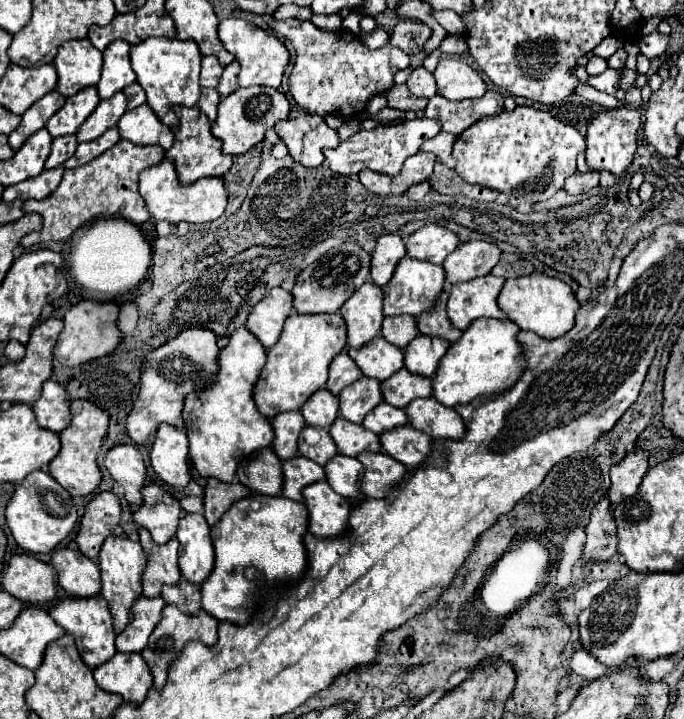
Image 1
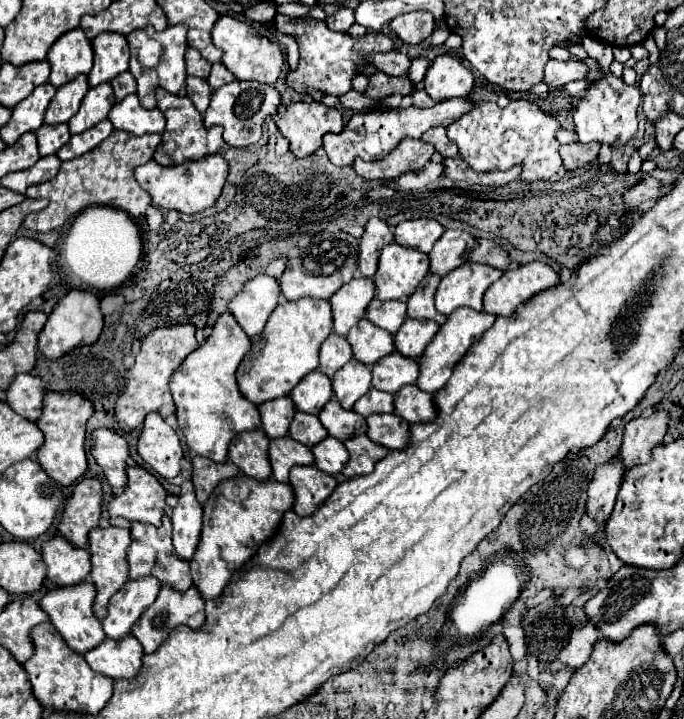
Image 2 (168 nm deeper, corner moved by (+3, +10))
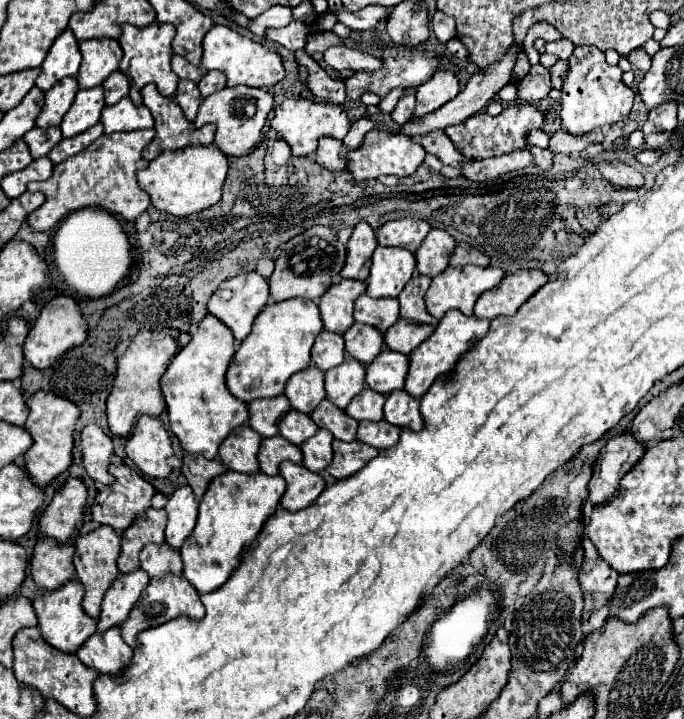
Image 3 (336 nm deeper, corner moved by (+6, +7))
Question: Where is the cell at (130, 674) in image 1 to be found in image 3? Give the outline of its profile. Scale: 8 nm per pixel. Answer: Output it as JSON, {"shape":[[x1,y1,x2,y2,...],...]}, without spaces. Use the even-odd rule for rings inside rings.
{"shape":[[111,627,105,633,95,633,77,651,77,657,89,667,105,675,119,675,125,665,131,663,133,649,121,639,119,627]]}

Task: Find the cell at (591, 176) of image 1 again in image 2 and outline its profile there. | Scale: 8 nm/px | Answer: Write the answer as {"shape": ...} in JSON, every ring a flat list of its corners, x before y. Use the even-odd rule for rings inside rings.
{"shape":[[572,142,572,144,562,144,558,152,564,162,564,168,568,172,574,172,578,168,584,168,586,164,592,164,598,158,598,150,600,150,600,144]]}

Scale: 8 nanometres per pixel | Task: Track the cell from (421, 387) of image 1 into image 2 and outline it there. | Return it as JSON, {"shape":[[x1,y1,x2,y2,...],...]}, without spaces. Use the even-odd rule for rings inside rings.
{"shape":[[390,352,388,356,384,356,382,360,378,360,372,366,372,386,376,390,384,390,384,392,390,392,390,394,396,394,406,384,414,384,416,378,418,378,418,362,412,360,412,358,400,356,400,352]]}

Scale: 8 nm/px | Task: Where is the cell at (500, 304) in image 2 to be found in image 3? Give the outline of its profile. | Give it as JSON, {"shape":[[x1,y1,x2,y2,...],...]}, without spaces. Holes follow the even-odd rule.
{"shape":[[519,269,503,277,503,281,497,287,485,291,477,299,475,315,479,319,489,321,499,315,513,315,547,281,549,277,539,269]]}

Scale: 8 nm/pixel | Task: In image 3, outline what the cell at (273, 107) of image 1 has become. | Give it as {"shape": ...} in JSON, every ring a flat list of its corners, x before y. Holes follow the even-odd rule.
{"shape":[[225,87,201,101,195,125,201,127,205,123,215,123,215,145,229,157,241,157,249,155,261,141,261,129,267,121,269,111,273,109,273,97,265,89,253,89,253,87]]}

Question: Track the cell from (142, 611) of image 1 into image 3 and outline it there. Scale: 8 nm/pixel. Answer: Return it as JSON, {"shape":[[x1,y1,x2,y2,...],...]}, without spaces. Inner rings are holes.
{"shape":[[137,569,127,575,119,575,109,587,109,591,105,593,97,631,105,633,107,629,121,625,129,617,133,605,137,603,141,591,147,585,149,585,149,577,145,575,143,569]]}

